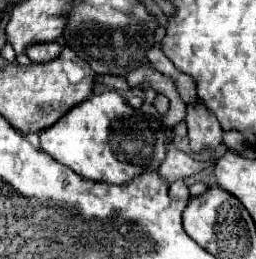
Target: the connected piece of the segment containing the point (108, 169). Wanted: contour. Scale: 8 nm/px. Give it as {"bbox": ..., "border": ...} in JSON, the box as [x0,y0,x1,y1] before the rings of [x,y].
{"bbox":[40,92,168,184],"border":[[[104,92],[104,94],[94,94],[92,98],[84,100],[78,106],[72,106],[54,126],[46,128],[40,132],[40,146],[46,154],[56,158],[60,164],[72,168],[84,178],[92,178],[98,182],[108,182],[108,184],[124,184],[136,178],[138,174],[144,172],[158,172],[162,162],[166,160],[166,150],[168,150],[168,132],[162,122],[162,118],[150,116],[142,110],[132,108],[118,92]]]}

